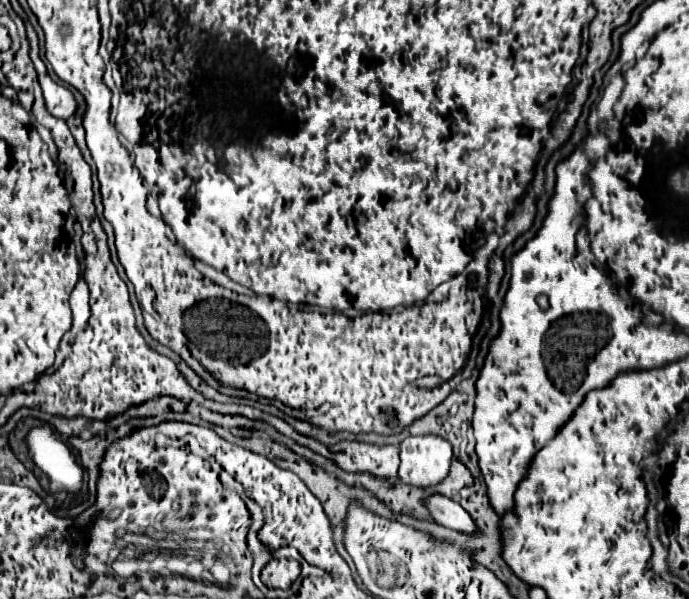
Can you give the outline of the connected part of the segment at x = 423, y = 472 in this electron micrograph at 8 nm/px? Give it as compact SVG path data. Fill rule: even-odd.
M410 436L400 444L400 480L416 488L440 484L450 472L452 446L440 436Z

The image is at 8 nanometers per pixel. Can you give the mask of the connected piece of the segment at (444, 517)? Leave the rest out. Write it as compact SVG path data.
M434 494L432 498L428 498L426 504L428 504L428 510L430 510L432 518L438 524L442 524L446 528L452 528L452 530L458 530L458 532L468 534L468 536L478 534L478 528L474 526L470 514L458 502L448 500L440 494Z

